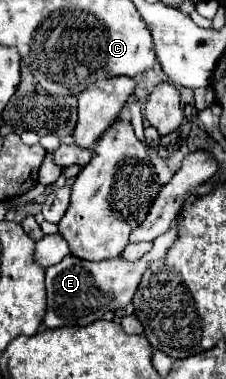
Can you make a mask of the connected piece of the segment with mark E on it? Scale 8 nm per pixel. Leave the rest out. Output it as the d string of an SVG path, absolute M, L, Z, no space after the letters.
M174 220L172 228L154 240L154 248L136 262L124 262L120 258L102 260L102 262L90 262L90 260L86 262L76 256L66 256L60 264L46 268L46 296L48 296L46 300L48 302L46 302L46 314L44 314L42 326L44 328L86 326L90 322L100 320L102 314L108 310L128 306L132 302L136 286L138 286L142 274L146 272L148 264L152 260L164 258L166 250L176 240L176 236L178 236L176 222L178 220Z

